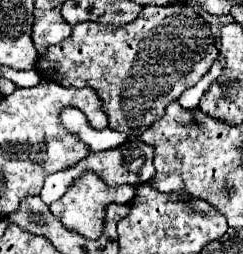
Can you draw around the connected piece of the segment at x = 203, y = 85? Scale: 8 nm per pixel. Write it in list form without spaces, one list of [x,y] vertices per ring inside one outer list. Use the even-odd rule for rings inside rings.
[[[219,56],[217,62],[211,66],[211,70],[207,72],[207,76],[203,76],[203,80],[201,80],[197,86],[185,90],[183,96],[181,96],[177,102],[179,102],[183,108],[195,108],[195,106],[199,104],[199,98],[203,98],[203,92],[207,92],[207,88],[211,88],[211,84],[219,78],[219,74],[223,74],[223,58],[221,58],[221,56]]]

